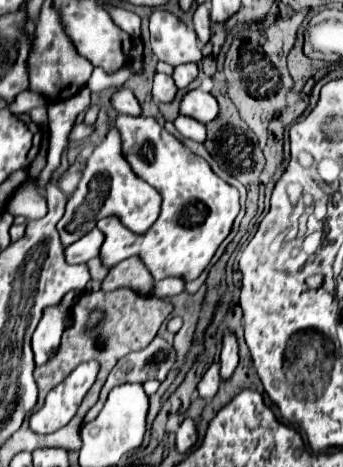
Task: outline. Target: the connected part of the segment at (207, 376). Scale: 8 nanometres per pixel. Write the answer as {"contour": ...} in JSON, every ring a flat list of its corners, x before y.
{"contour":[[213,364,213,366,203,374,203,378,199,380,199,384,197,384,197,394,199,394,203,400,211,400,211,398,217,394,219,384,221,384,219,364]]}

